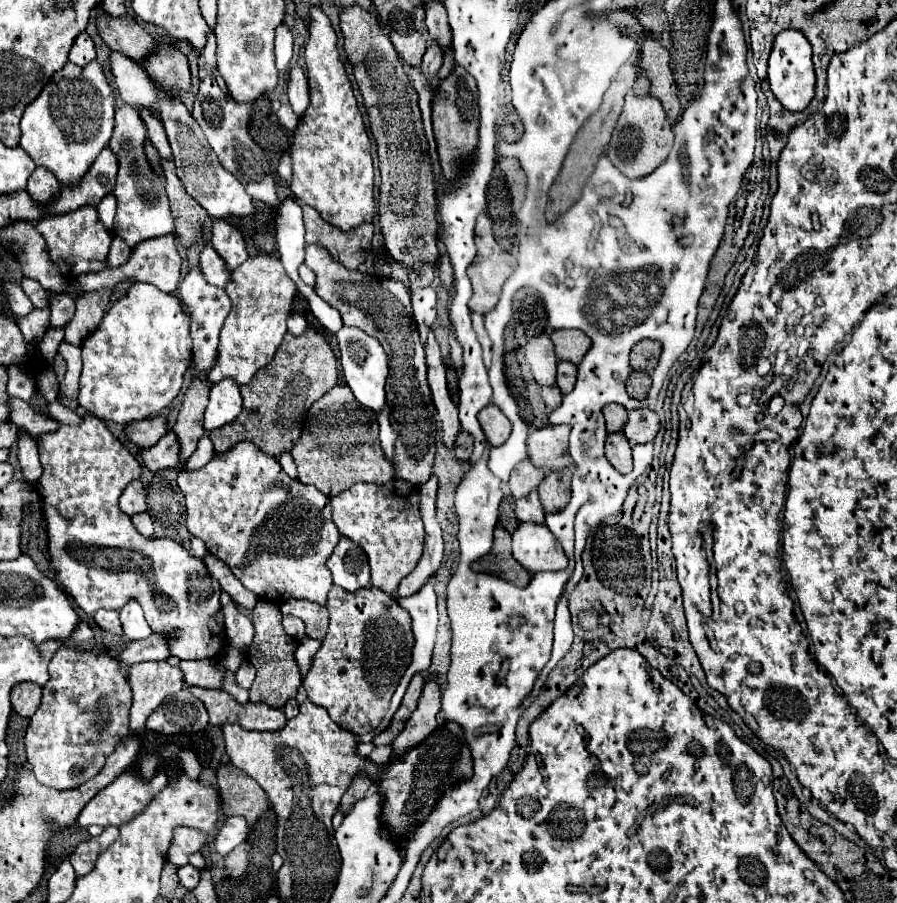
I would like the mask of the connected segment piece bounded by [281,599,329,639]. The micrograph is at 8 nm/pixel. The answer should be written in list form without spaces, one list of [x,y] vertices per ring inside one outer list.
[[[287,599],[281,605],[281,613],[291,613],[295,617],[301,617],[307,627],[307,637],[311,639],[323,639],[329,623],[329,611],[327,607],[311,601],[299,601],[299,599]]]

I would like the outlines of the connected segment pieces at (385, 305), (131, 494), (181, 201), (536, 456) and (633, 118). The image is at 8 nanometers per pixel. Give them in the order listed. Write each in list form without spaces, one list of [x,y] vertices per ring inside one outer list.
[[[319,245],[305,247],[305,265],[315,273],[315,293],[325,299],[331,307],[341,313],[345,325],[355,325],[367,335],[373,335],[383,343],[389,357],[389,377],[387,377],[387,407],[391,415],[391,425],[397,431],[395,443],[395,475],[415,485],[427,483],[433,473],[435,443],[437,443],[437,421],[435,407],[431,401],[431,391],[427,385],[427,365],[425,351],[419,341],[419,333],[413,323],[411,313],[411,293],[403,283],[393,279],[383,281],[369,273],[349,271]]]
[[[131,481],[123,495],[119,497],[119,507],[121,511],[125,511],[127,515],[137,515],[137,513],[143,513],[147,509],[147,503],[145,503],[145,489],[141,485],[141,481]]]
[[[163,159],[161,165],[165,171],[165,185],[167,185],[169,201],[171,201],[177,237],[181,239],[185,247],[191,247],[193,243],[201,243],[203,239],[209,239],[213,219],[195,199],[191,199],[191,195],[187,195],[183,183],[179,181],[175,173],[175,161]]]
[[[545,425],[535,429],[527,437],[527,453],[535,467],[547,471],[561,471],[575,467],[567,445],[569,445],[569,425]]]
[[[629,93],[625,97],[623,113],[619,115],[615,133],[611,143],[607,145],[607,157],[611,163],[629,179],[641,179],[649,173],[653,173],[669,155],[669,149],[673,145],[673,129],[671,123],[659,103],[659,99],[651,95],[633,95]]]

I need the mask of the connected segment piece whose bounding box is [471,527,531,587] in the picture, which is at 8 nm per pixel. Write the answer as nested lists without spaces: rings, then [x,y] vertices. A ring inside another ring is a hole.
[[[501,527],[495,529],[495,541],[493,541],[491,551],[485,557],[473,561],[471,569],[491,573],[491,575],[501,577],[505,581],[511,581],[517,587],[529,585],[529,581],[531,581],[529,571],[525,571],[513,559],[513,555],[511,555],[511,535]]]

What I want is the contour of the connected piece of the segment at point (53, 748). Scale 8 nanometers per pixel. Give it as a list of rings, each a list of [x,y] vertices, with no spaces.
[[[61,647],[53,655],[49,663],[49,675],[51,679],[43,687],[41,705],[31,717],[25,733],[27,761],[41,785],[53,789],[75,789],[97,775],[119,741],[129,735],[131,687],[127,683],[127,677],[121,673],[121,665],[115,657],[107,653],[91,655],[91,651],[75,651],[67,647]]]

